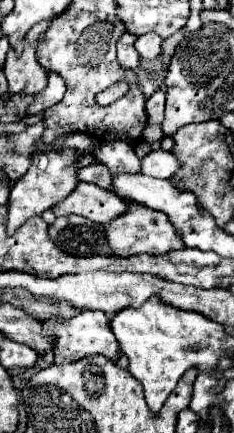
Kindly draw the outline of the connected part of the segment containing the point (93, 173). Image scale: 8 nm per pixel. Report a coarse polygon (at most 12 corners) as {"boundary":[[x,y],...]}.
{"boundary":[[90,164],[78,172],[82,182],[110,190],[106,164]]}

